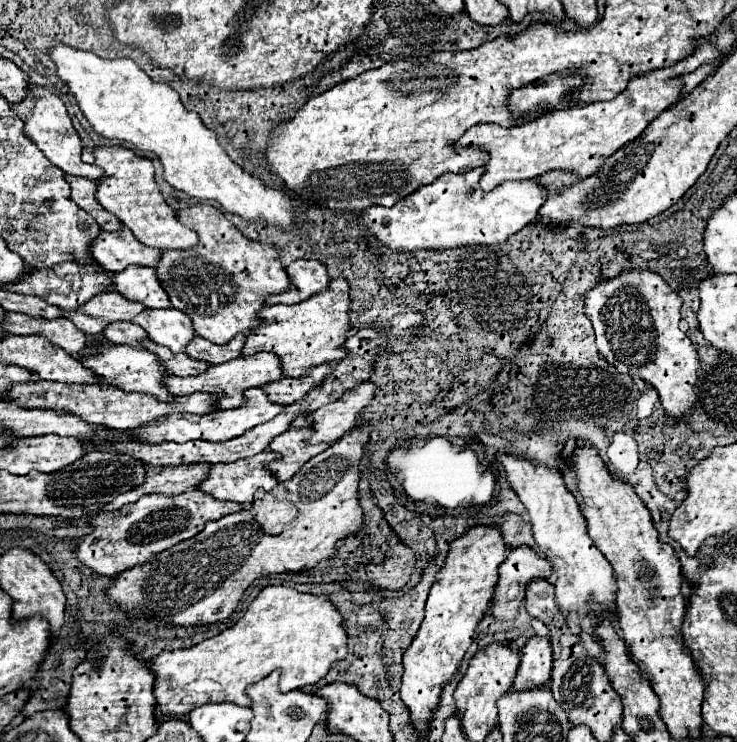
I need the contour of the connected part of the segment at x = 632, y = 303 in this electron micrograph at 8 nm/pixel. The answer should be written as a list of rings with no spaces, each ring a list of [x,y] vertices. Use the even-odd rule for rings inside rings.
[[[648,269],[622,271],[614,279],[602,281],[584,293],[584,313],[588,315],[596,331],[598,351],[620,373],[640,377],[646,383],[650,383],[652,387],[656,387],[662,407],[672,417],[680,417],[682,413],[686,413],[692,407],[696,399],[694,383],[698,379],[698,353],[692,341],[680,329],[680,319],[682,319],[680,305],[682,305],[682,299],[678,297],[678,293],[658,273],[648,271]]]

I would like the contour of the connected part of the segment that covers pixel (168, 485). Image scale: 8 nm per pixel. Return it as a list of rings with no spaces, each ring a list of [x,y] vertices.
[[[206,463],[198,465],[178,465],[178,467],[148,467],[146,479],[142,485],[134,487],[134,491],[118,495],[112,503],[108,503],[102,511],[116,511],[124,505],[136,503],[142,495],[150,493],[164,493],[164,495],[178,495],[184,491],[190,491],[202,483],[202,479],[208,473]]]

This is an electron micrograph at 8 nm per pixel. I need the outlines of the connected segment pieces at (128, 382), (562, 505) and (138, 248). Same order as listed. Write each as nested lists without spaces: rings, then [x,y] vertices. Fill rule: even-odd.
[[[110,345],[106,349],[102,349],[98,355],[82,357],[80,363],[86,369],[90,369],[96,377],[104,379],[108,385],[114,385],[114,387],[118,387],[118,389],[122,389],[126,393],[146,393],[146,395],[152,395],[152,397],[162,399],[162,401],[170,401],[172,399],[168,389],[162,385],[162,379],[166,377],[166,371],[164,371],[162,363],[156,359],[156,355],[152,355],[144,347]]]
[[[496,453],[496,459],[498,459],[498,461],[500,461],[502,465],[504,465],[504,469],[506,469],[506,481],[510,483],[510,487],[514,489],[514,493],[516,493],[516,495],[520,497],[520,501],[524,503],[524,507],[526,507],[526,511],[528,511],[528,515],[530,515],[530,523],[532,523],[532,535],[534,535],[534,539],[536,539],[536,543],[538,543],[538,547],[540,547],[540,551],[542,551],[542,555],[544,555],[544,557],[546,557],[546,559],[548,559],[548,561],[550,561],[550,563],[554,565],[554,571],[556,571],[556,575],[558,575],[558,579],[556,579],[556,583],[554,583],[554,585],[556,585],[556,601],[558,601],[558,605],[560,605],[560,607],[562,607],[564,611],[574,611],[574,613],[578,613],[578,623],[580,623],[580,627],[582,627],[582,629],[584,629],[586,633],[590,633],[590,635],[594,637],[594,629],[596,629],[596,625],[598,625],[598,621],[602,621],[602,619],[610,619],[610,615],[614,613],[614,593],[616,593],[616,583],[614,583],[614,575],[612,575],[612,567],[610,567],[610,563],[608,563],[608,561],[604,559],[604,555],[602,555],[602,553],[600,553],[600,551],[598,551],[598,549],[594,547],[594,541],[592,541],[592,539],[588,537],[588,531],[586,531],[586,519],[584,519],[584,515],[582,515],[582,511],[580,511],[580,507],[578,507],[578,501],[576,501],[576,497],[574,497],[574,495],[572,495],[572,493],[568,491],[568,487],[566,487],[566,483],[564,483],[564,479],[562,479],[562,475],[560,475],[560,473],[558,473],[556,469],[550,469],[550,467],[546,467],[546,465],[542,465],[542,463],[534,463],[534,459],[528,459],[528,457],[524,457],[524,455],[510,455],[510,453]],[[590,599],[594,599],[596,603],[600,603],[600,605],[602,605],[602,609],[604,609],[604,611],[600,613],[600,617],[602,617],[602,619],[598,619],[598,615],[596,615],[596,617],[590,617],[590,607],[588,607],[588,601],[590,601]]]
[[[126,227],[112,233],[100,231],[90,245],[90,255],[104,271],[112,273],[124,271],[128,265],[156,267],[160,259],[158,249],[142,245]]]

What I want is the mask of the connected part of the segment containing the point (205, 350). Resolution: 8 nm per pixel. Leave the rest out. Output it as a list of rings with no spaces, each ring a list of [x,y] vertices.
[[[238,333],[234,339],[230,339],[230,343],[224,343],[224,345],[216,345],[216,343],[202,339],[202,337],[196,337],[194,341],[190,341],[186,345],[184,351],[192,359],[206,361],[206,363],[214,365],[214,363],[226,363],[230,359],[240,357],[244,341],[246,341],[246,335],[242,335],[242,333]]]

